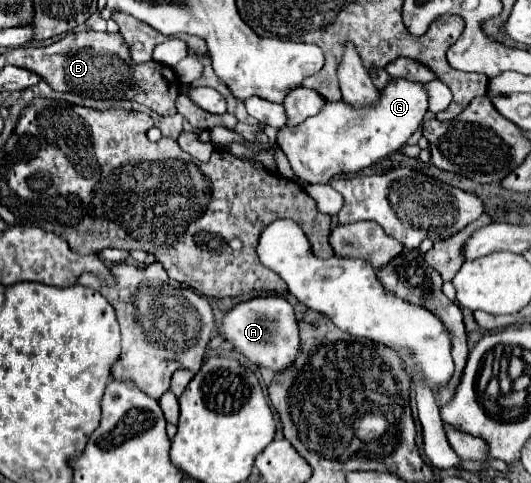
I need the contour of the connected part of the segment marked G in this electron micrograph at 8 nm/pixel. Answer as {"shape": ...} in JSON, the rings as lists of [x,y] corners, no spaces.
{"shape":[[[392,78],[380,90],[374,106],[356,108],[342,100],[324,102],[322,110],[316,116],[306,118],[300,126],[278,130],[278,144],[302,182],[326,184],[336,174],[356,172],[406,146],[408,138],[420,128],[426,110],[428,94],[424,84]]]}

